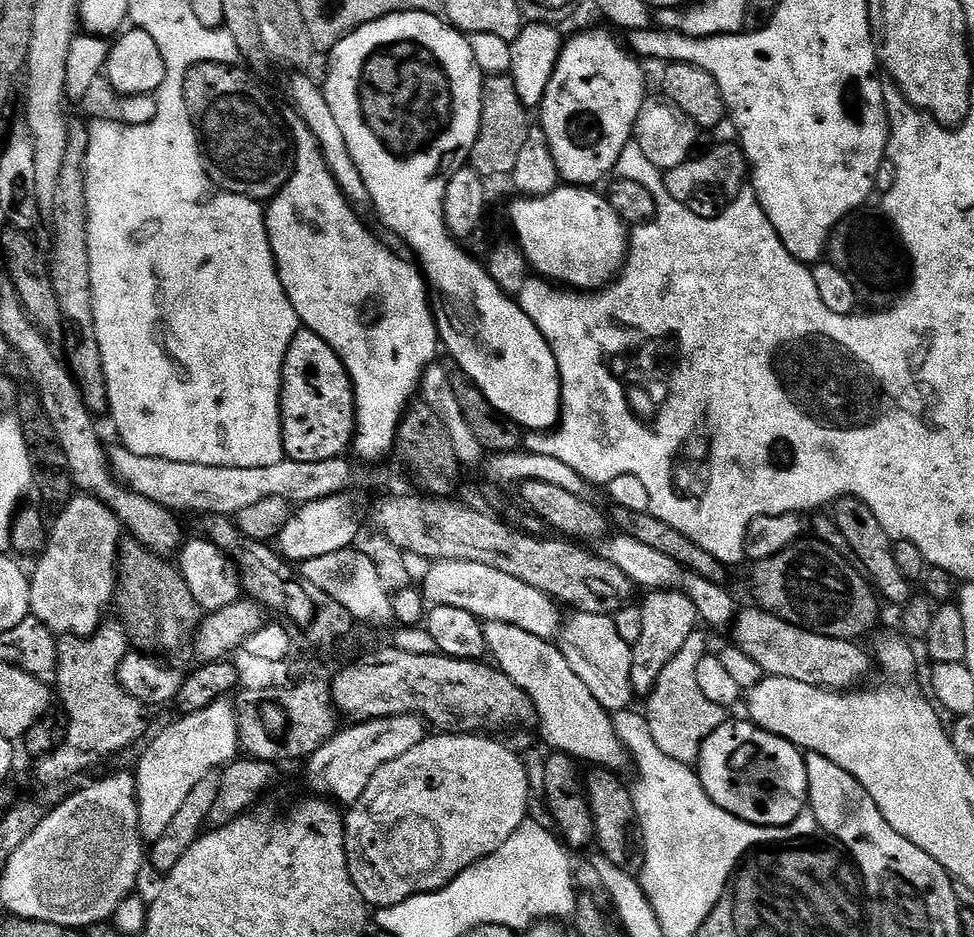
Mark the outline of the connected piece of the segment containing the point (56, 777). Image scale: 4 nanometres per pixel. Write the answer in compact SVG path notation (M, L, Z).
M104 622L95 633L87 638L69 635L59 641L58 663L54 668L54 673L56 672L54 688L58 693L59 701L61 698L64 702L64 708L68 711L69 717L67 716L68 721L63 742L50 754L41 756L35 761L36 776L42 783L64 784L67 780L74 779L79 772L84 772L87 768L102 763L107 756L122 751L135 740L142 739L141 741L143 741L145 739L144 731L148 728L148 720L144 717L145 705L133 698L120 684L120 663L128 657L129 651L128 629L120 622L116 622L116 624Z

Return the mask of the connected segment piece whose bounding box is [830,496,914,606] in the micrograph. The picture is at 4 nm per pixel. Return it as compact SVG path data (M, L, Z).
M841 496L839 500L835 501L832 510L833 512L830 512L831 519L836 521L842 538L846 538L847 551L855 557L859 567L870 577L877 593L887 603L889 600L890 603L897 604L897 606L907 604L914 595L913 581L907 580L902 574L902 570L898 570L898 562L894 558L892 549L894 541L886 534L886 530L882 530L882 522L878 522L874 510L870 510L870 506L866 506L866 502L853 496Z

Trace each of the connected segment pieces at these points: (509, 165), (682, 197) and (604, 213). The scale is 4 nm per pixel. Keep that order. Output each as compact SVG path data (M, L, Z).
M489 75L482 90L482 118L478 138L472 147L470 166L478 175L511 177L518 162L522 145L526 143L530 127L530 110L518 98L518 86L514 86L511 75Z
M739 143L720 144L709 150L705 156L693 155L682 166L674 166L664 172L664 185L670 190L670 198L700 216L713 217L736 201L738 194L746 187L750 169L744 150Z
M561 186L548 196L516 199L520 200L514 201L508 212L512 228L516 231L514 240L524 251L528 267L537 277L572 290L599 292L625 271L630 247L630 228L601 193L599 196L596 190L588 186Z

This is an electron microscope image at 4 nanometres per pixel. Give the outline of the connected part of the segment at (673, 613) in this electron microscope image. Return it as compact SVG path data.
M652 590L646 596L648 597L642 600L644 610L642 638L638 638L638 642L632 645L632 669L630 670L633 693L640 698L647 698L654 690L670 658L674 658L674 654L678 654L682 646L686 646L686 642L697 632L698 625L701 623L694 601L681 590Z

